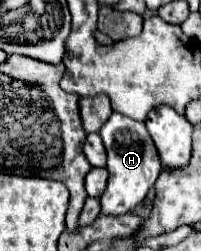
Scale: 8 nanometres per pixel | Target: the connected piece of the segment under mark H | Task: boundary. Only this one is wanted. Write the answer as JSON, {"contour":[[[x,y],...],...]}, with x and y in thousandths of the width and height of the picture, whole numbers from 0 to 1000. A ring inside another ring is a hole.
{"contour":[[[557,454],[537,486],[507,502],[498,542],[527,582],[537,614],[537,741],[527,765],[498,789],[498,861],[607,861],[657,845],[736,773],[736,757],[786,717],[806,661],[776,606],[776,582],[716,502],[716,486],[677,486],[657,470],[627,470],[607,454]]]}

